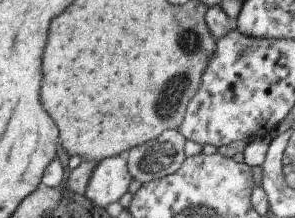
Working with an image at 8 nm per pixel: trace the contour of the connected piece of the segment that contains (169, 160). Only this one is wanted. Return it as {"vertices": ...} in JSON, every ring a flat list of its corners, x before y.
{"vertices":[[170,129,138,150,132,148,126,160,128,174,142,184,176,172,185,159,184,141,178,130]]}

